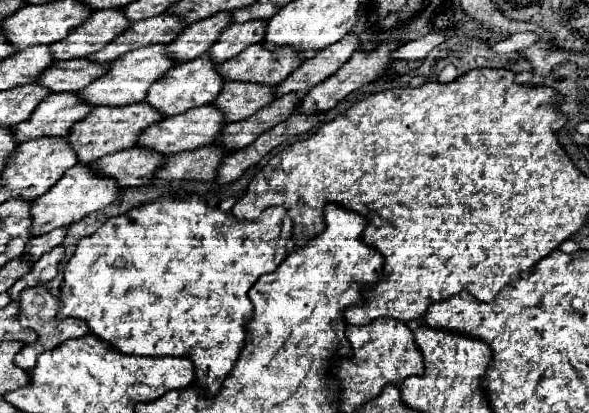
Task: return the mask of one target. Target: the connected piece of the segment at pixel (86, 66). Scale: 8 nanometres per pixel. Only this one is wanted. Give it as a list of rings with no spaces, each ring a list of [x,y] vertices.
[[[85,58],[69,62],[53,62],[37,78],[37,84],[45,86],[49,92],[77,92],[89,82],[97,80],[109,64],[95,64]]]

